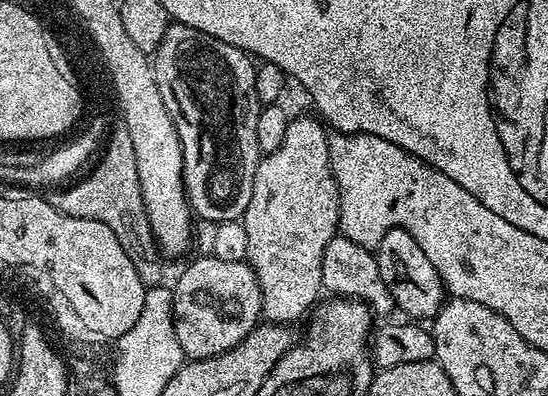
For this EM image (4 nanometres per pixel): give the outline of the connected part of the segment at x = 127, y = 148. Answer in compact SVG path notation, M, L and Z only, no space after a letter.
M117 125L113 136L111 135L112 131L100 152L101 160L93 168L89 167L78 183L73 181L68 185L58 186L50 190L51 193L48 192L47 198L49 204L59 213L69 217L83 217L87 221L103 221L103 225L107 225L107 229L111 229L111 233L119 237L119 245L123 245L127 257L131 257L131 265L135 265L139 281L143 281L147 289L159 287L166 282L166 260L157 248L157 240L154 239L153 230L147 221L147 209L143 205L143 189L139 185L139 165L135 165L131 133L127 133L123 125Z

